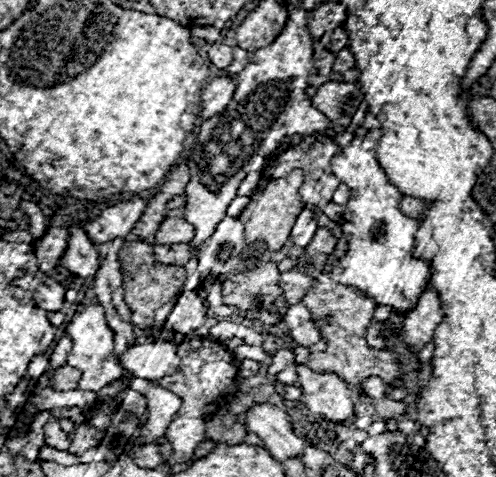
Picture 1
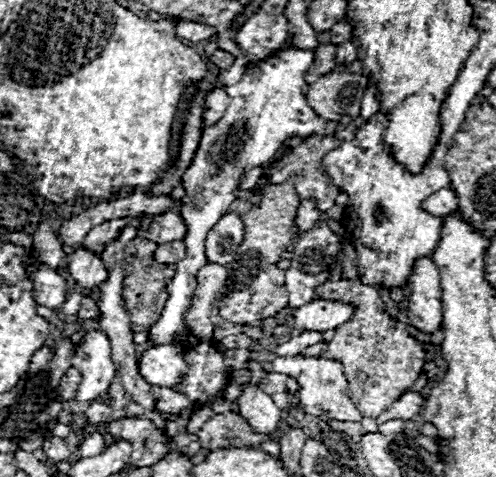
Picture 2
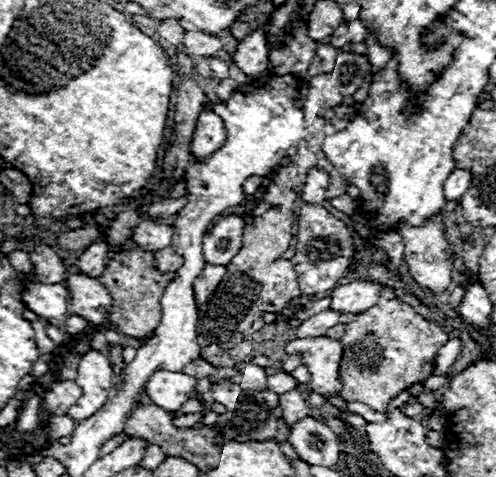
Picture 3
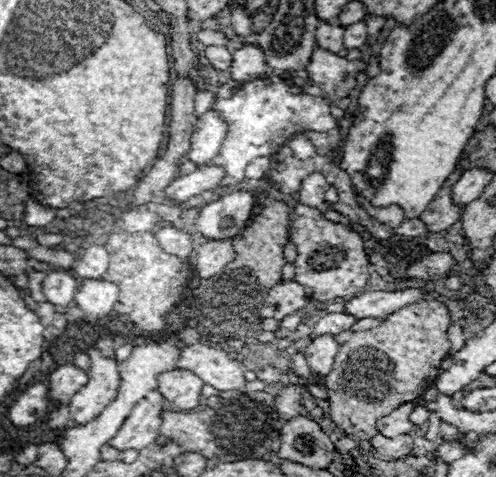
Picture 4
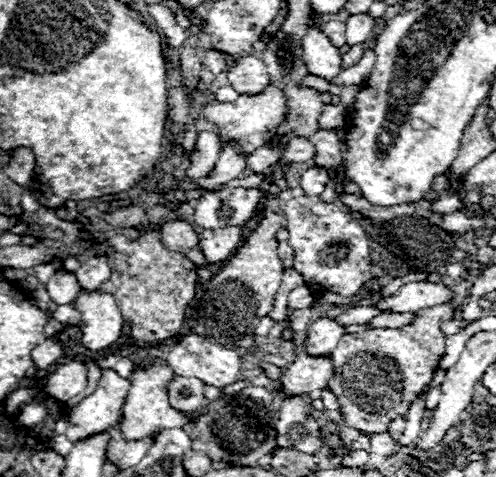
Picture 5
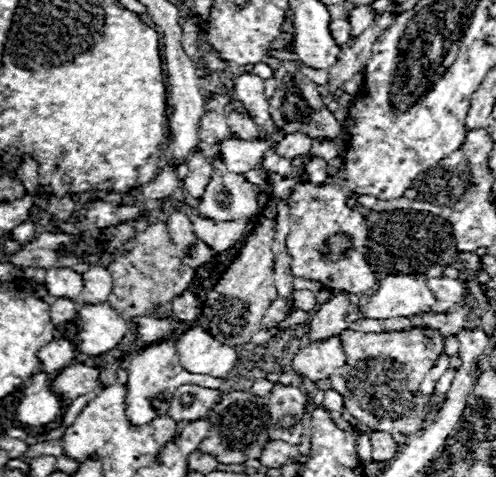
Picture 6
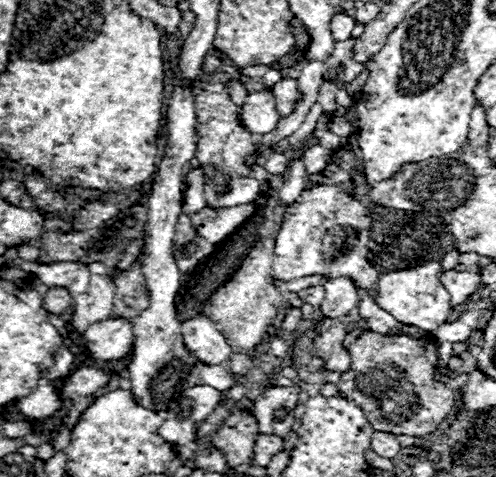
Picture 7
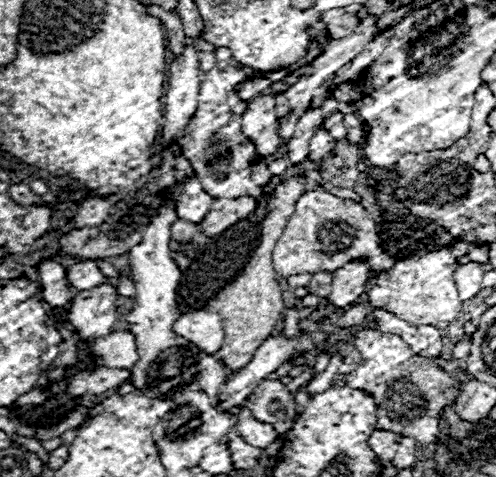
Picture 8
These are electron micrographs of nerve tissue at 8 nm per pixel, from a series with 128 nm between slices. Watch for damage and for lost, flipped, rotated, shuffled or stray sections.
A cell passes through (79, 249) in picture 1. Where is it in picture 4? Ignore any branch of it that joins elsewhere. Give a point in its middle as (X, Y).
(97, 299)

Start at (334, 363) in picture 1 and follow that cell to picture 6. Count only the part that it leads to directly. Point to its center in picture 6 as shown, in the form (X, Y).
(381, 385)

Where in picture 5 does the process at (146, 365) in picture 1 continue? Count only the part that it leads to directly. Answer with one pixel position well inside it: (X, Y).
(186, 394)

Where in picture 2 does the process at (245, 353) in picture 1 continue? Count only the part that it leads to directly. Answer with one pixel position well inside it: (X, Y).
(322, 383)

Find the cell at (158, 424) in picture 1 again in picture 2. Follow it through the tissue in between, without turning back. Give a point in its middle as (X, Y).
(169, 402)

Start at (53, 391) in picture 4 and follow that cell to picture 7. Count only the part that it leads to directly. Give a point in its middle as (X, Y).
(88, 380)

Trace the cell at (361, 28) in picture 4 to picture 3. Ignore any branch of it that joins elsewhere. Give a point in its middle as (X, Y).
(356, 32)

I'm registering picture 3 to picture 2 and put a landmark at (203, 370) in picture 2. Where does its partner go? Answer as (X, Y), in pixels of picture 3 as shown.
(200, 382)

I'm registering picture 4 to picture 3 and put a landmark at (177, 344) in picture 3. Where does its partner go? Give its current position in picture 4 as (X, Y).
(180, 332)

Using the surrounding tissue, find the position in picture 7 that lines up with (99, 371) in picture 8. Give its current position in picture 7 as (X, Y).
(99, 371)

